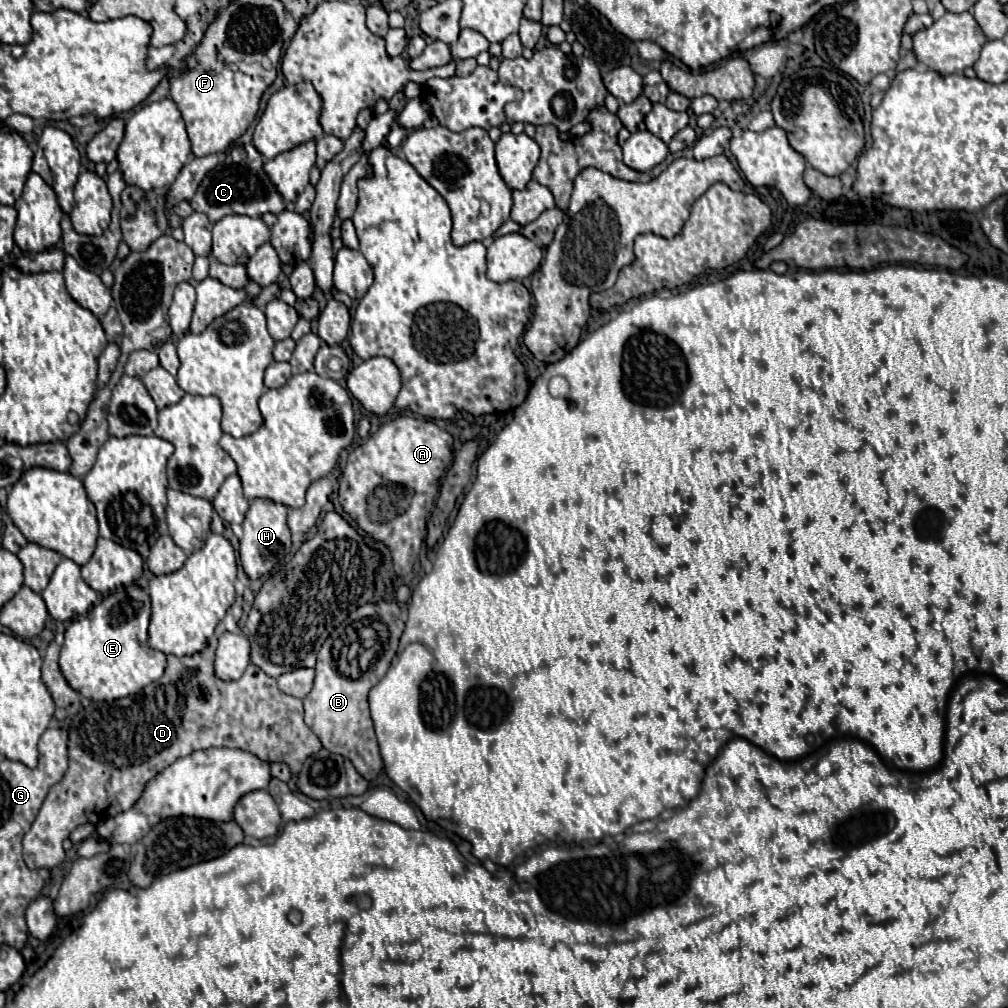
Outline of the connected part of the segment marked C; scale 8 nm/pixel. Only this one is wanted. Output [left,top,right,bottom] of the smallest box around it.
[190,144,286,222]

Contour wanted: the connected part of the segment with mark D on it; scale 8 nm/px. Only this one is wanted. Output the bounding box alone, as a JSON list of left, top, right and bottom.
[24,596,322,870]

